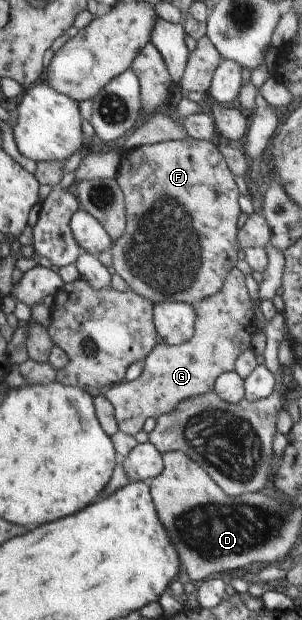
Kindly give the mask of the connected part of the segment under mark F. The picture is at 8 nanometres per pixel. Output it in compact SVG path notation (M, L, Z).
M188 137L187 139L182 138L182 140L168 140L156 144L145 144L144 146L127 150L121 157L117 180L125 194L128 224L124 236L118 242L113 243L111 249L113 257L112 266L115 272L129 285L129 288L137 291L138 294L148 298L148 300L155 304L159 302L185 302L192 305L220 292L220 288L225 282L226 274L236 264L239 243L236 242L236 218L238 218L240 212L238 212L238 202L236 202L238 200L236 184L234 184L232 174L230 174L226 164L224 164L224 158L220 156L220 152L216 150L216 146L212 144L212 141Z

